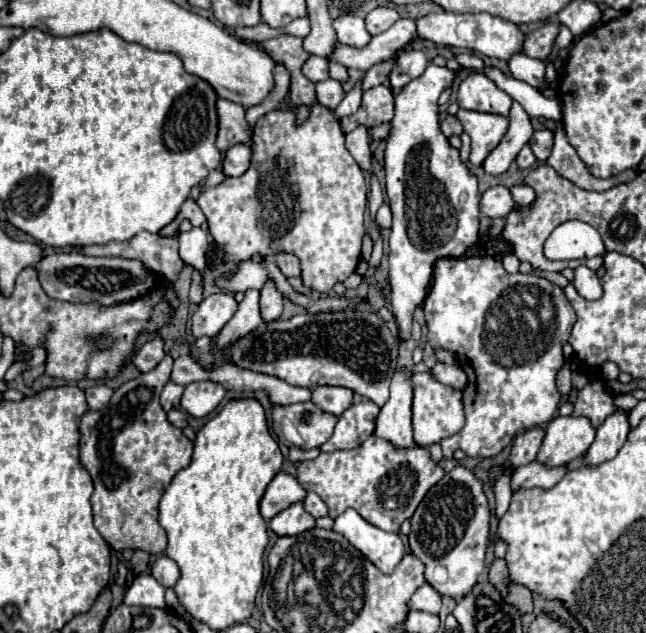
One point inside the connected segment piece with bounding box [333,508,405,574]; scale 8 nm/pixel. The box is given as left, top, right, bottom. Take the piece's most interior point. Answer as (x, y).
(385, 550)

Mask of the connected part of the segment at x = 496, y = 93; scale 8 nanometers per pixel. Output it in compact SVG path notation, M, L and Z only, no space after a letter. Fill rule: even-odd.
M473 72L459 84L457 102L467 110L507 114L513 100L511 96L507 96L507 92L499 90L497 84L483 72Z

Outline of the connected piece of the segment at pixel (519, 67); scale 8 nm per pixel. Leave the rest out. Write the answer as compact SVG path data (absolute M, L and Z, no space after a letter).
M515 54L507 60L509 72L513 78L523 80L535 88L545 88L545 62L529 58L525 54Z

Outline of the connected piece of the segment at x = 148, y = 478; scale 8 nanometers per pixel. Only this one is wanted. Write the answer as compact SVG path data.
M167 354L157 364L157 368L137 376L135 380L125 382L119 390L115 390L111 402L105 408L97 412L89 410L81 418L81 426L79 426L81 464L89 470L95 484L95 492L91 496L95 528L115 552L123 552L129 548L129 550L145 550L149 554L159 556L167 548L167 534L159 524L159 500L165 488L169 486L169 482L173 480L173 476L181 468L189 466L191 454L193 454L193 442L183 436L181 428L173 426L167 420L167 412L159 404L159 394L171 378L171 366L173 366L173 358Z

